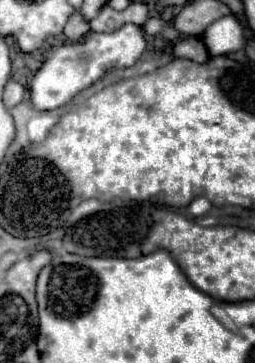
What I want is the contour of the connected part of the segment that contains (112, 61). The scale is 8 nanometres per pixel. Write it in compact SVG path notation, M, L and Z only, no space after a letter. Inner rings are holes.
M123 25L113 33L89 33L87 41L75 45L61 45L55 47L43 67L31 81L31 103L37 111L53 111L67 105L79 91L87 89L91 83L99 81L109 69L115 67L131 67L145 51L145 35L143 29L137 25ZM87 51L89 53L81 53Z

